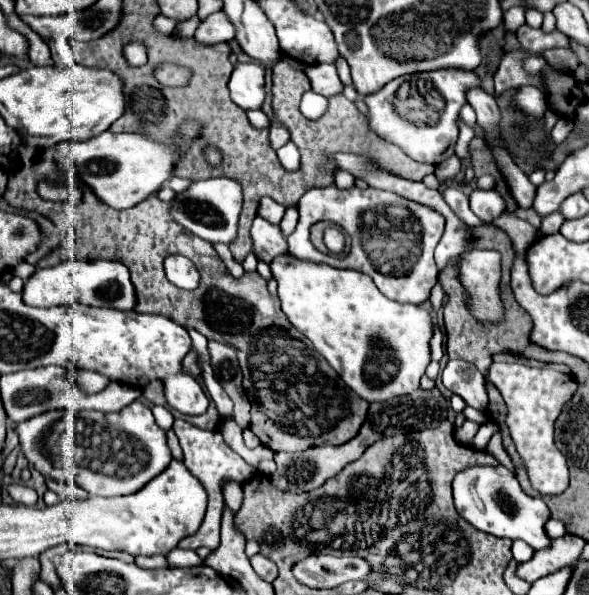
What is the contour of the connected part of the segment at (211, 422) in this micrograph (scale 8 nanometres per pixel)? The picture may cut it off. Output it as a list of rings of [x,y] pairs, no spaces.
[[[211,401],[209,409],[207,409],[203,415],[186,416],[171,407],[169,407],[169,409],[171,409],[171,413],[175,419],[181,418],[185,421],[189,421],[189,423],[195,425],[195,427],[201,427],[201,429],[217,429],[217,427],[219,427],[219,425],[217,425],[217,423],[219,423],[219,413],[217,413],[213,401]]]

